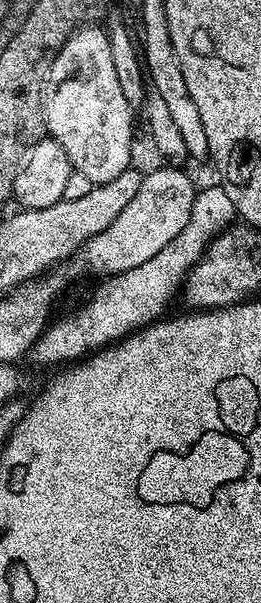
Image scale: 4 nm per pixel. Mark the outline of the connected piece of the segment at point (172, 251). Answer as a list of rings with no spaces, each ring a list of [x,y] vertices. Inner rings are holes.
[[[213,183],[205,190],[198,192],[193,198],[191,219],[155,259],[147,259],[147,263],[139,263],[126,273],[112,274],[93,293],[93,298],[86,305],[78,307],[74,313],[61,317],[57,322],[46,324],[41,338],[33,345],[31,357],[41,365],[61,363],[76,363],[128,337],[130,333],[158,320],[166,312],[169,299],[184,284],[185,277],[193,268],[198,258],[202,256],[209,241],[213,239],[226,225],[235,219],[233,204],[227,196],[227,191],[220,183]],[[54,324],[54,325],[53,325]]]

